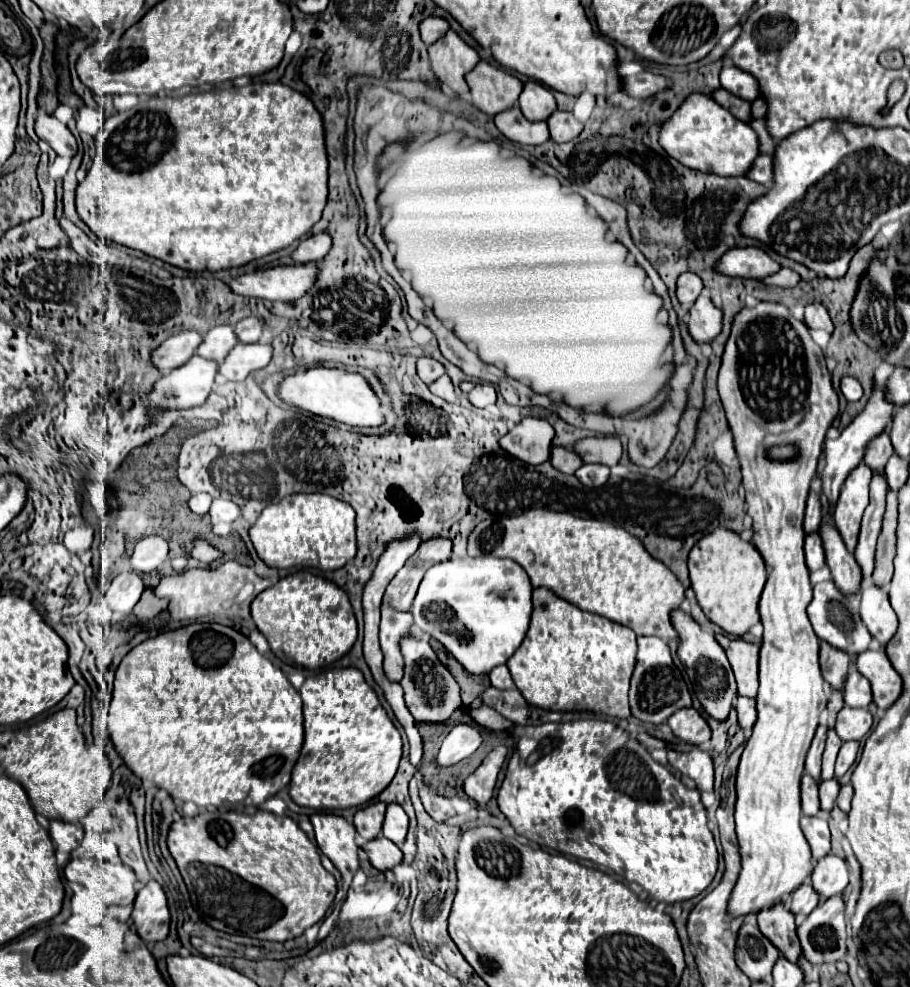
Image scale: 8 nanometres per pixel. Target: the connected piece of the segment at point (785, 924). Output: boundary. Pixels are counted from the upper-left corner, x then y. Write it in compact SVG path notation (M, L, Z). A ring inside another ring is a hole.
M776 903L770 909L760 911L758 927L782 951L782 955L786 955L786 959L798 961L802 949L796 935L794 915L788 911L784 903Z

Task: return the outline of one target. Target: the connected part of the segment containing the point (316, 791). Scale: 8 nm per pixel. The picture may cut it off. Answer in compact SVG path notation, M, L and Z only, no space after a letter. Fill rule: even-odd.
M326 669L318 675L306 677L300 687L304 701L304 745L292 769L290 797L300 807L310 809L348 809L362 805L384 791L402 757L402 739L388 713L380 705L374 689L364 681L364 675L354 669Z

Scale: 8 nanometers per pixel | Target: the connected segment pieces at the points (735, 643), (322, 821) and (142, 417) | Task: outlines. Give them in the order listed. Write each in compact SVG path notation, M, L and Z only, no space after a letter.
M716 633L718 643L724 647L732 671L736 675L738 693L746 697L756 697L758 691L758 651L760 647L742 639Z
M314 813L310 817L316 833L318 849L340 871L343 889L349 889L354 873L358 871L358 845L354 843L356 829L338 815Z
M194 355L182 367L178 367L178 369L162 375L160 381L154 385L154 389L150 393L146 393L140 399L136 399L136 405L130 411L124 413L124 423L128 427L132 427L132 429L138 429L140 425L148 423L148 413L152 409L158 409L158 407L164 407L164 409L168 409L168 407L170 409L188 409L188 407L202 405L206 401L206 397L210 395L210 391L212 391L216 375L218 375L218 363L216 361Z

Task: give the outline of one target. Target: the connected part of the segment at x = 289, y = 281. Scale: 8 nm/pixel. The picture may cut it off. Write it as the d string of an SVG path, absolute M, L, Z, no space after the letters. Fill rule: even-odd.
M278 265L274 269L260 269L254 273L244 273L232 281L228 287L246 297L258 297L268 301L294 301L300 299L318 275L314 265Z

